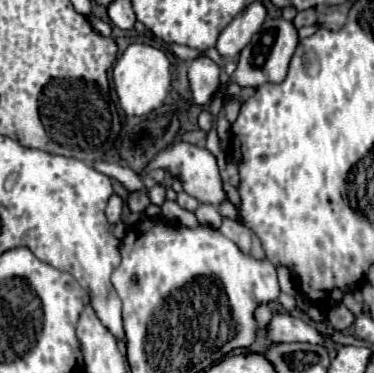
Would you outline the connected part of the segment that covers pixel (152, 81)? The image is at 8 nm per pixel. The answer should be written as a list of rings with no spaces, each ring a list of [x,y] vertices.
[[[130,44],[120,60],[114,64],[112,72],[114,90],[118,94],[118,104],[128,116],[144,116],[154,108],[162,106],[170,88],[170,60],[162,50],[146,44]]]

